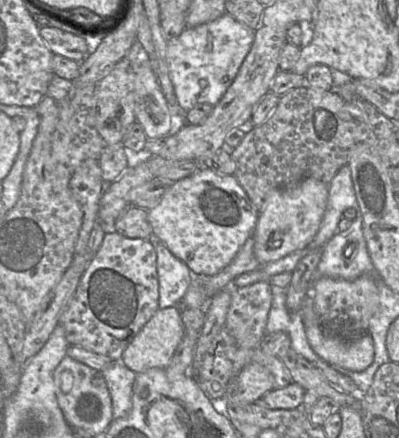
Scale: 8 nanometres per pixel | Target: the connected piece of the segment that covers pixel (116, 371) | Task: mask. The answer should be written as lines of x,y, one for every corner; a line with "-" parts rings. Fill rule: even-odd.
113,362
102,373
112,401
113,419
126,416
132,407
132,389
136,373
121,362

